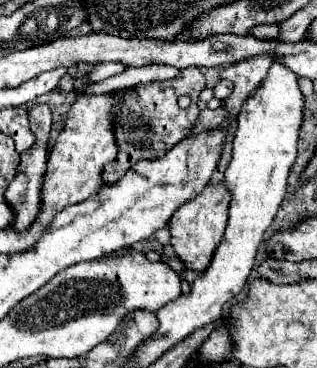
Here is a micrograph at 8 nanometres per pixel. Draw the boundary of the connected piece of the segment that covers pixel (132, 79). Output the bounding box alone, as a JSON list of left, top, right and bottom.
[82,65,180,95]

